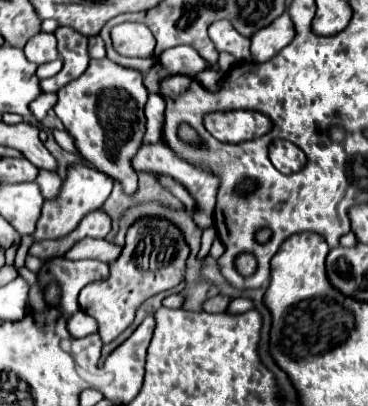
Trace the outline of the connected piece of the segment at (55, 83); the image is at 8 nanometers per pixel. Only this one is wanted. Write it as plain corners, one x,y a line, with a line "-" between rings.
60,27
54,32
54,35
58,39
58,53
64,61
64,67
58,75
40,81
40,89
44,93
58,91
66,83
70,83
72,79
80,77
86,71
88,61
90,61
88,49
86,49
86,45
88,45
86,35
80,35
72,27

